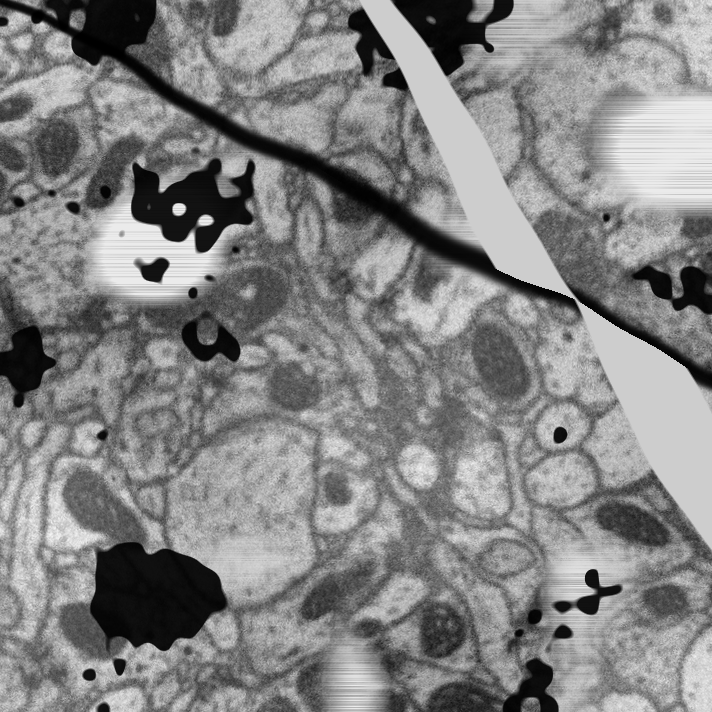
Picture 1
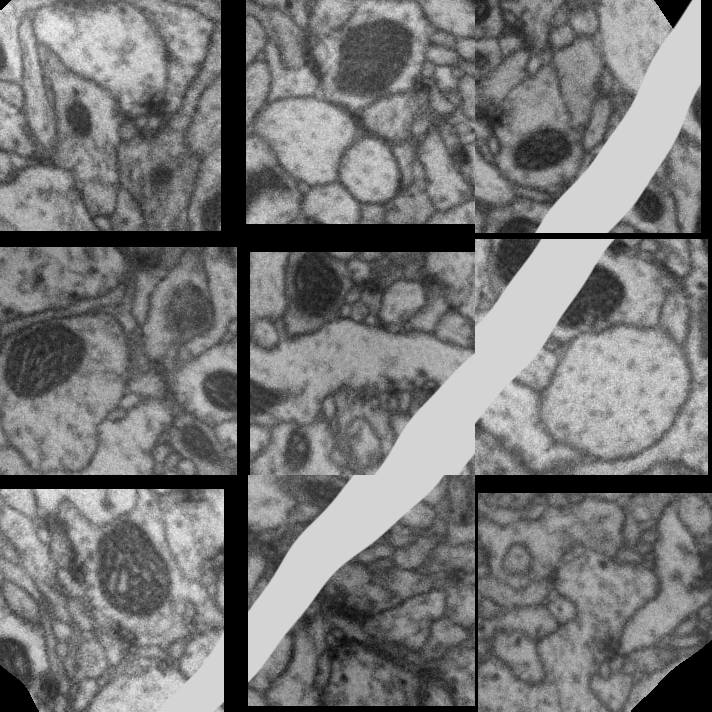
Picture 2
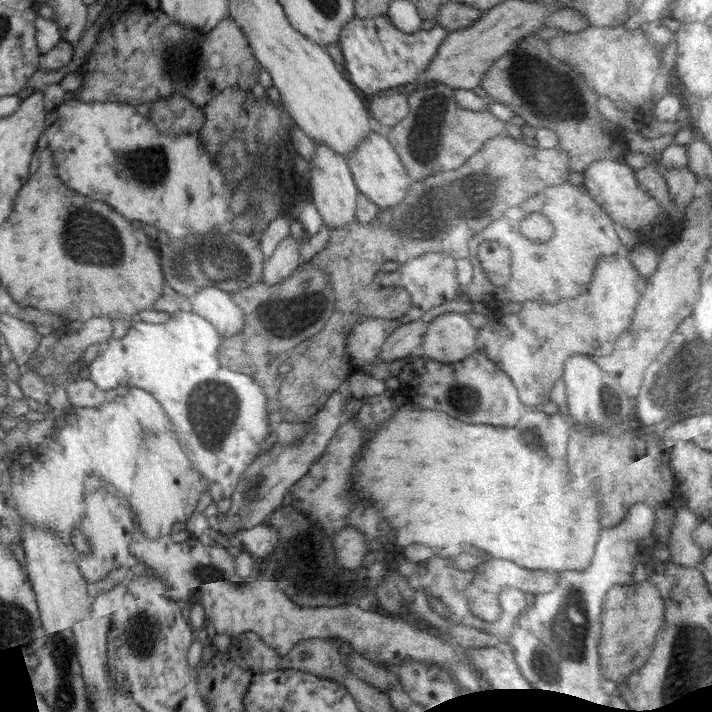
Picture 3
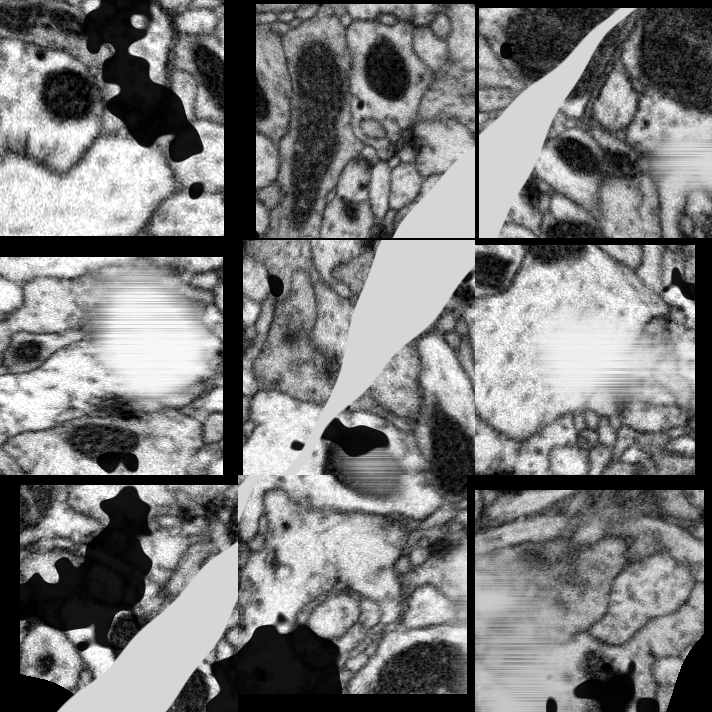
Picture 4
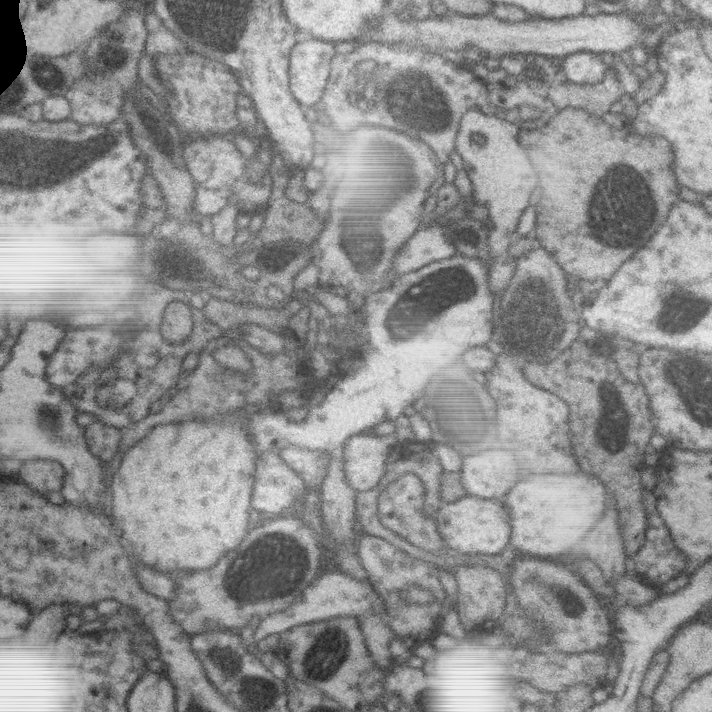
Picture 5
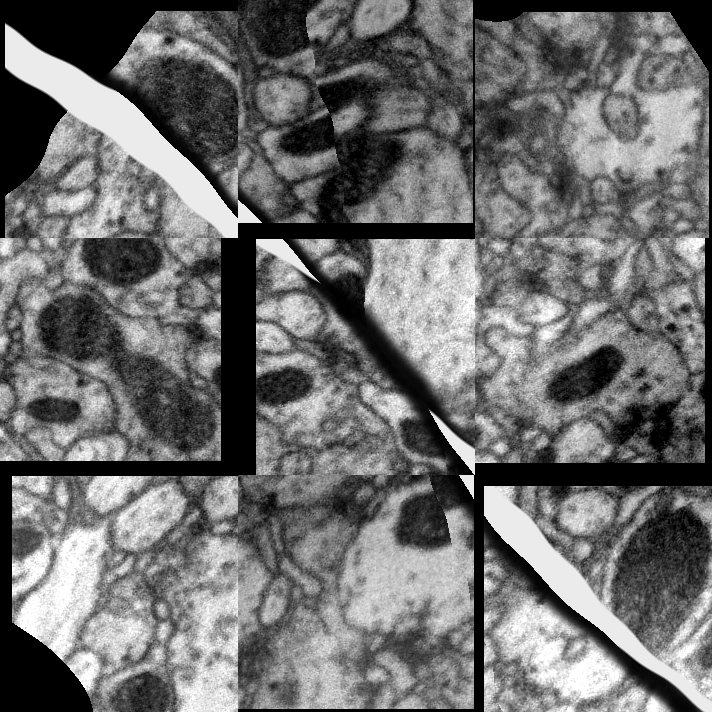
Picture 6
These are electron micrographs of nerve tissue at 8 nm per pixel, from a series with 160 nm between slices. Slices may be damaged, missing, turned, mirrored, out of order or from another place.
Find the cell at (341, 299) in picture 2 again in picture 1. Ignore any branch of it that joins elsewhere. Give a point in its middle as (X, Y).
(503, 361)

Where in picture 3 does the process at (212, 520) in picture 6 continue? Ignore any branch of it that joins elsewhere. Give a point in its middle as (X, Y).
(286, 258)

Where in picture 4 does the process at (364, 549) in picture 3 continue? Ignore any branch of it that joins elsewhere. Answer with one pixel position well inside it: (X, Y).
(572, 462)

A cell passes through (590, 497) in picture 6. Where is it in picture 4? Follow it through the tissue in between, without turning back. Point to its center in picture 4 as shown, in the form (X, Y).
(425, 608)

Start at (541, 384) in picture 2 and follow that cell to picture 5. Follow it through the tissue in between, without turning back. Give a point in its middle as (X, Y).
(278, 488)

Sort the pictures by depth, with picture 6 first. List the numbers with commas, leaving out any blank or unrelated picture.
6, 4, 3, 1, 5, 2

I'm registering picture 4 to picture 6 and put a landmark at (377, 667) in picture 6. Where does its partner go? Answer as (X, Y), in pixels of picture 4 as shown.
(223, 504)

